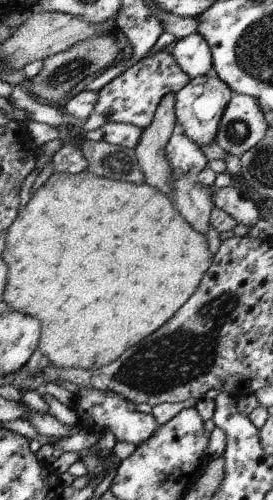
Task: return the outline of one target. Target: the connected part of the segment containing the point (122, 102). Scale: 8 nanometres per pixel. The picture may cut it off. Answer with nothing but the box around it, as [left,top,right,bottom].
[94,50,190,129]

